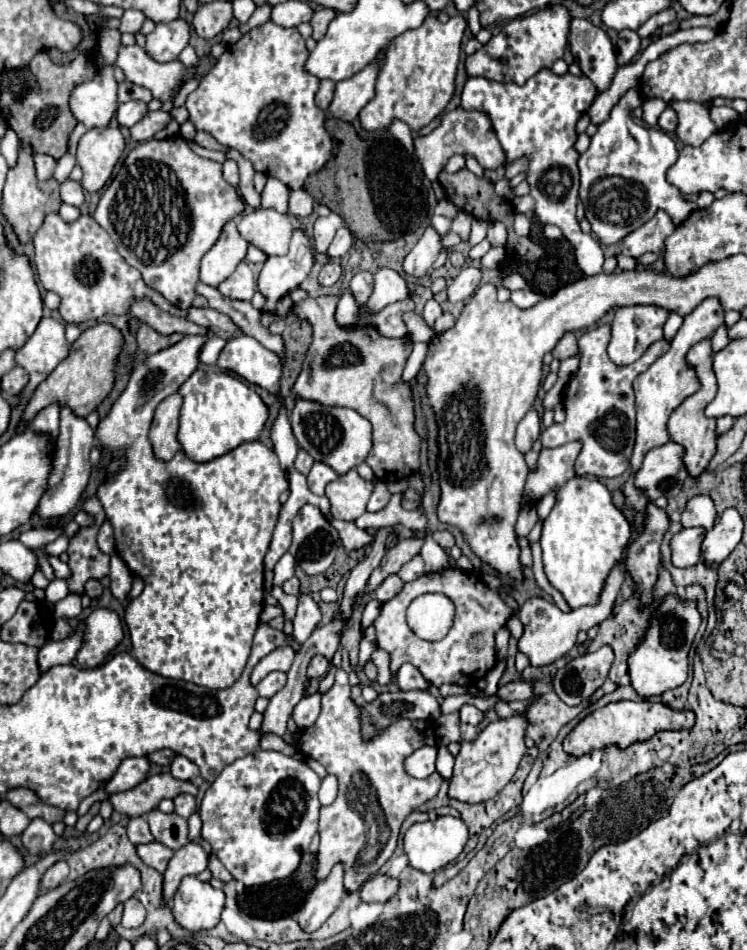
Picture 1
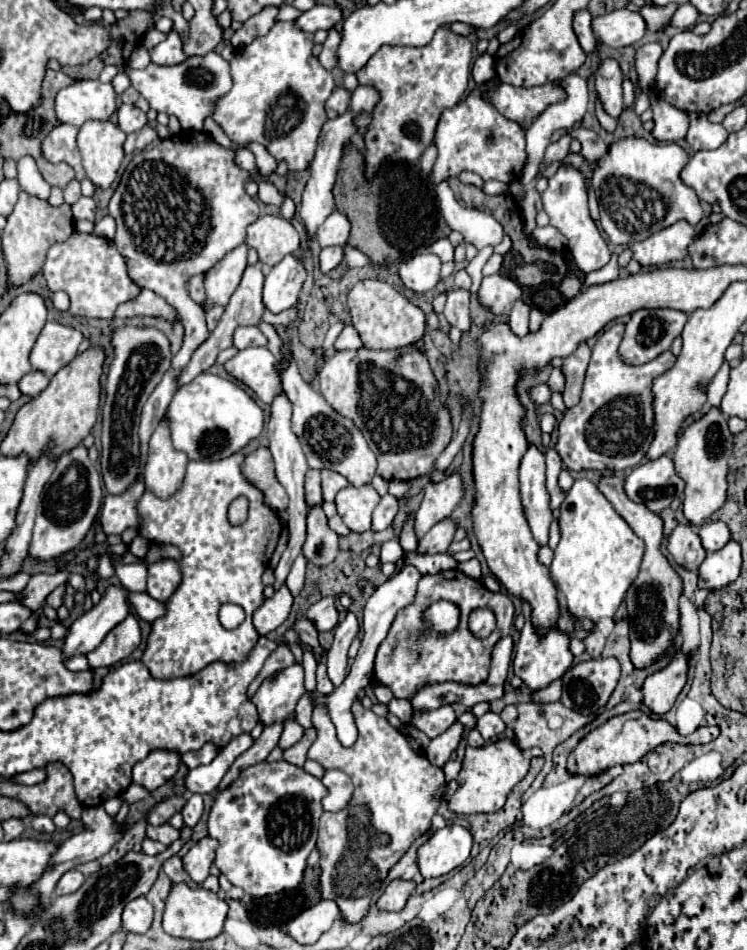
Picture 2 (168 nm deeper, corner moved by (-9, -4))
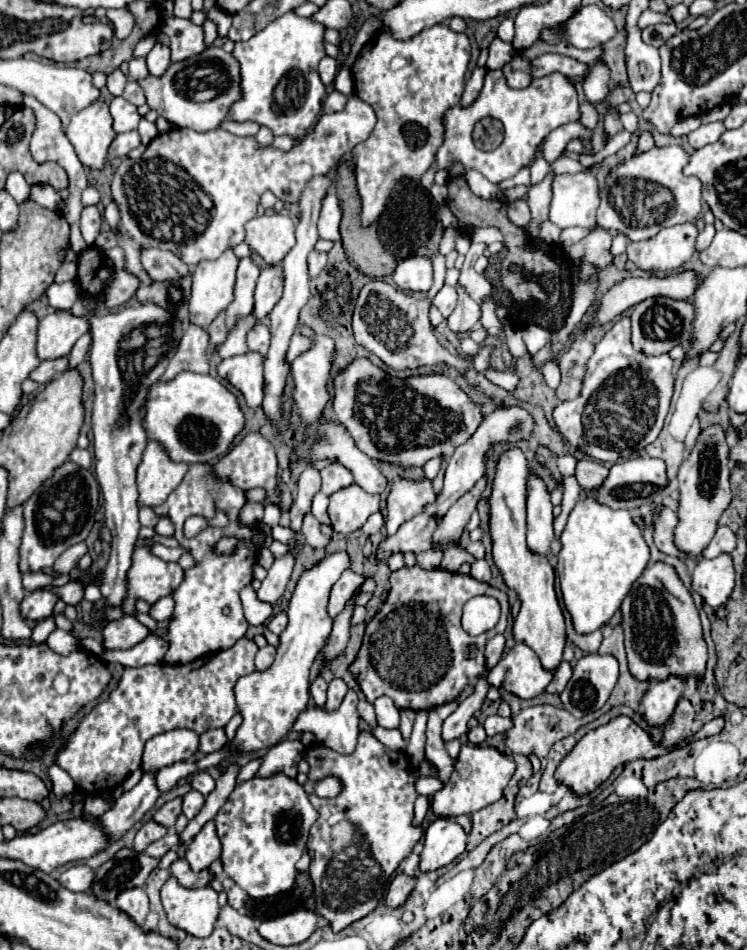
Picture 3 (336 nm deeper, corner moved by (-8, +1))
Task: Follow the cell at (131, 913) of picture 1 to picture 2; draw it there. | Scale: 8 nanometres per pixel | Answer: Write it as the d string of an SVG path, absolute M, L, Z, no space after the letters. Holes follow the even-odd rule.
M137 897L123 909L123 929L129 933L149 931L153 921L153 905L145 897Z

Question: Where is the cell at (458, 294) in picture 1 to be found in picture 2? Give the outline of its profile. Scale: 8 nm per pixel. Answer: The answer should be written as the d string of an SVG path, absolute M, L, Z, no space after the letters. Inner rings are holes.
M465 289L449 291L443 313L453 327L457 327L461 331L469 331L469 325L471 325L471 319L469 319L469 291L465 291Z

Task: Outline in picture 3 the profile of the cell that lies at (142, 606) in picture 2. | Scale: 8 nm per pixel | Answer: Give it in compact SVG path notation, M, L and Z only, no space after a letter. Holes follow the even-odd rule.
M164 596L164 598L160 598L160 600L152 606L150 616L152 616L154 620L162 622L162 620L170 620L170 618L172 618L172 612L174 612L174 600L172 600L172 596Z

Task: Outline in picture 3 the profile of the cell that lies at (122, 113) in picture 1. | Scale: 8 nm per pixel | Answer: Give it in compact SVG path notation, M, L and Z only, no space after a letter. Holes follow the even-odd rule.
M122 96L118 98L112 98L110 102L110 112L112 112L112 118L114 118L114 130L120 134L120 132L130 132L130 130L136 130L138 128L138 122L140 122L140 114L136 110L134 104L130 104L128 100L124 100Z

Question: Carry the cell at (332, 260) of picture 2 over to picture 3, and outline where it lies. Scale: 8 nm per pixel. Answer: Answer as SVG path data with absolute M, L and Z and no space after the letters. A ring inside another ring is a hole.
M310 252L308 254L308 272L310 276L318 276L318 272L326 264L326 252Z

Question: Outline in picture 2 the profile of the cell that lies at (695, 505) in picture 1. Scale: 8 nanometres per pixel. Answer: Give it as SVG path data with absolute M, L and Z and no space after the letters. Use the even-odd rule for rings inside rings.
M707 521L697 529L697 535L701 537L701 543L709 553L721 549L731 539L729 527L723 521Z

